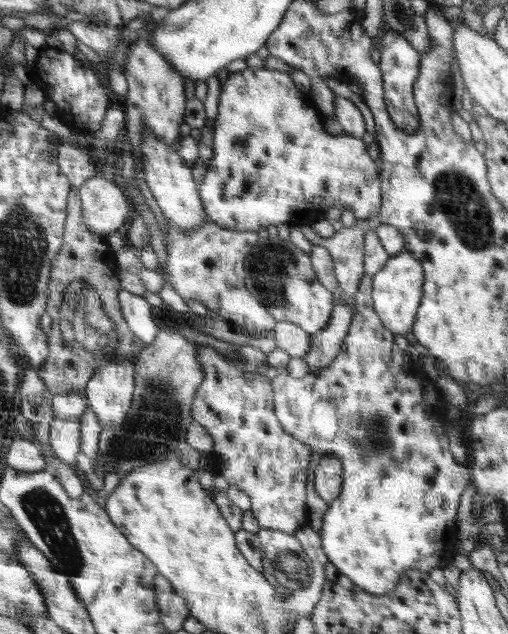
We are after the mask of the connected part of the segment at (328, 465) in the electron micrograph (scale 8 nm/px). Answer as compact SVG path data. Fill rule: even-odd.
M323 455L313 475L317 496L331 504L342 491L343 467L337 458Z

